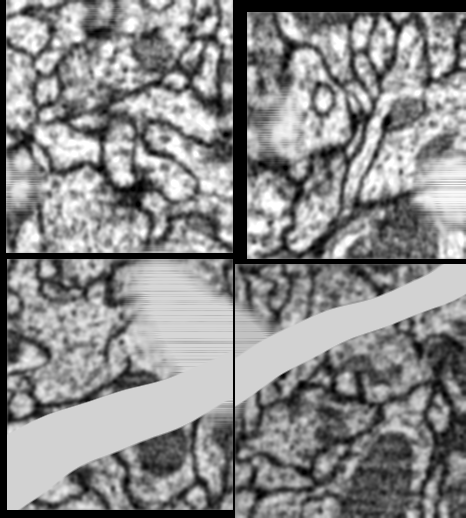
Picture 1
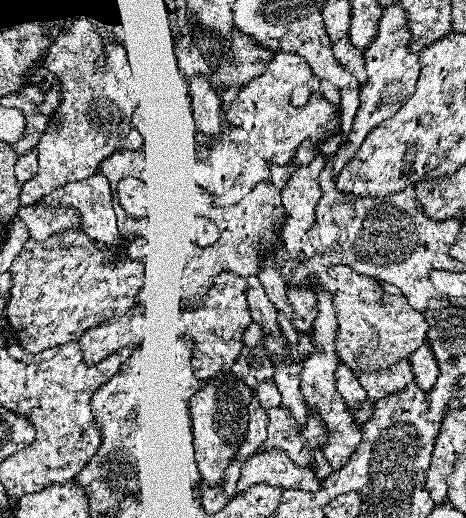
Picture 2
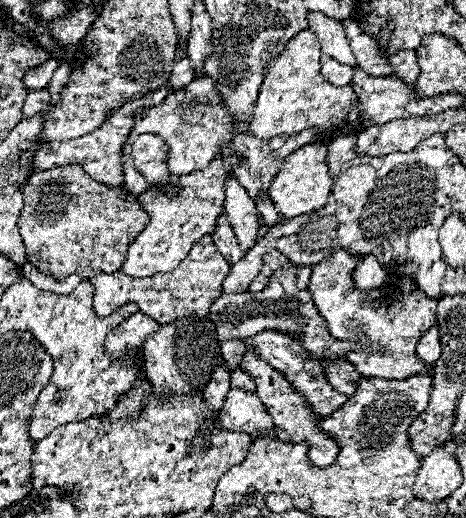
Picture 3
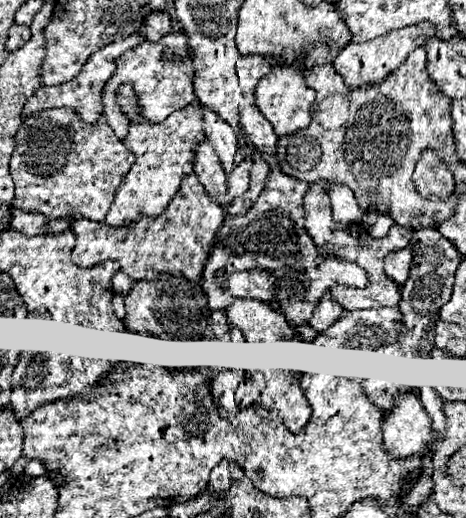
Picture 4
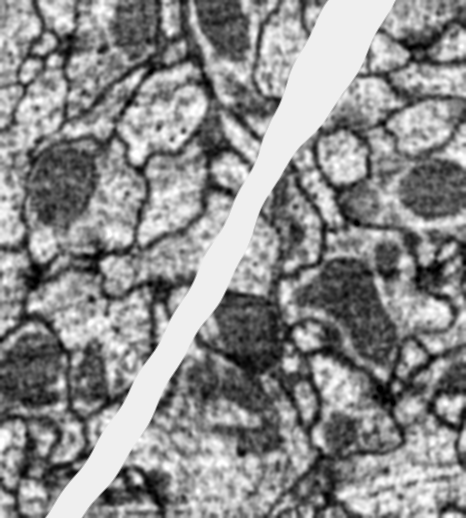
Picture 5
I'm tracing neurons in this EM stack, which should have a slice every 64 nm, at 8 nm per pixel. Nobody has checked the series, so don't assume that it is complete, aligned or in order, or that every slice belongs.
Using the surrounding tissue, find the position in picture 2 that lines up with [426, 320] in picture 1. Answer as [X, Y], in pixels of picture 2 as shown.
[412, 282]

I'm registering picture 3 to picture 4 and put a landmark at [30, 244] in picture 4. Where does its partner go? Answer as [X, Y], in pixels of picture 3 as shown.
[48, 296]

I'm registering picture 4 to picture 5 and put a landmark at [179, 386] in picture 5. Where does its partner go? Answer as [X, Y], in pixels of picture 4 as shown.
[99, 374]

